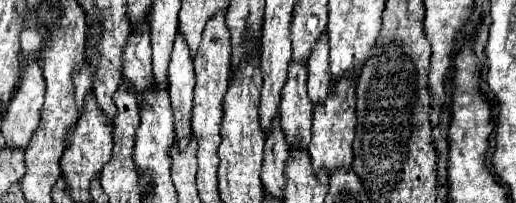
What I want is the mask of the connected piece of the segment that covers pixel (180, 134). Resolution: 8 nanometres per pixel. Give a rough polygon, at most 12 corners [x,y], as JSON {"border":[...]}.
{"border":[[181,34],[169,62],[169,96],[181,148],[191,134],[193,60]]}

